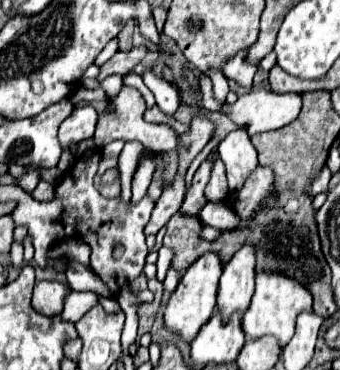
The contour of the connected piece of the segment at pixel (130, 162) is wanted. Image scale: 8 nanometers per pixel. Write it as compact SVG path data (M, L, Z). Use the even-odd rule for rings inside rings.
M133 140L125 143L119 155L118 169L120 171L121 197L125 203L128 203L131 199L131 182L143 151L144 147L141 143Z

